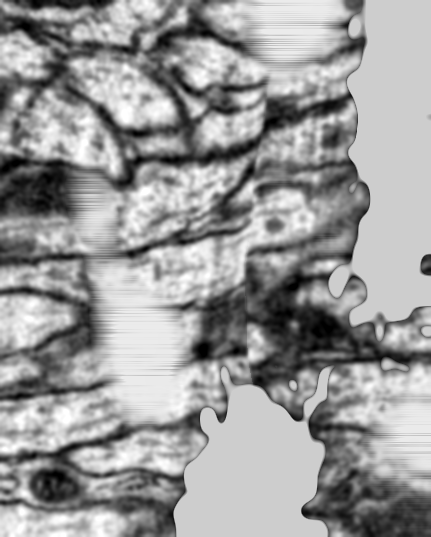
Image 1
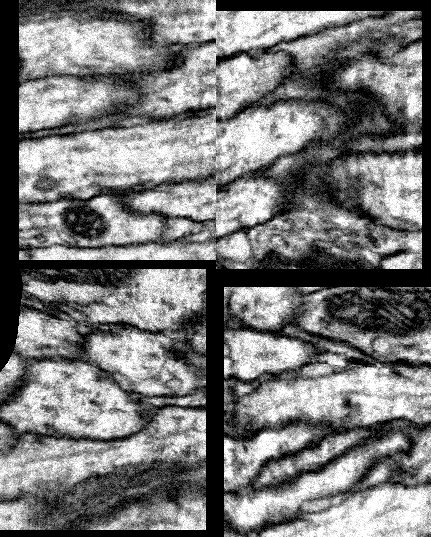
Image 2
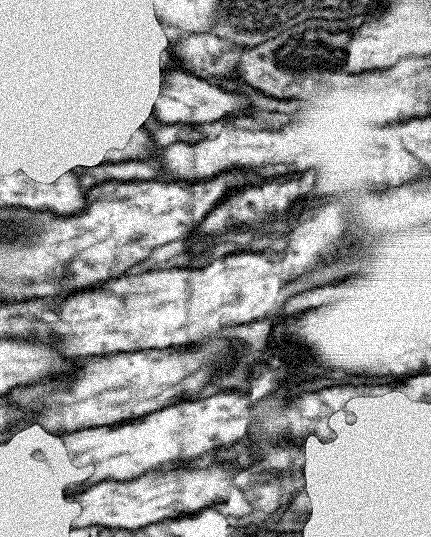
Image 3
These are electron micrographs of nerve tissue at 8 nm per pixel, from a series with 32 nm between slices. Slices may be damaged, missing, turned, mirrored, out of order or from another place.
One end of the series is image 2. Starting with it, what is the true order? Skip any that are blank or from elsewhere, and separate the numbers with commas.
2, 3, 1

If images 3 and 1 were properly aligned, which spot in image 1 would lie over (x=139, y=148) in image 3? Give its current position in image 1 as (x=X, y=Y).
(x=176, y=121)

